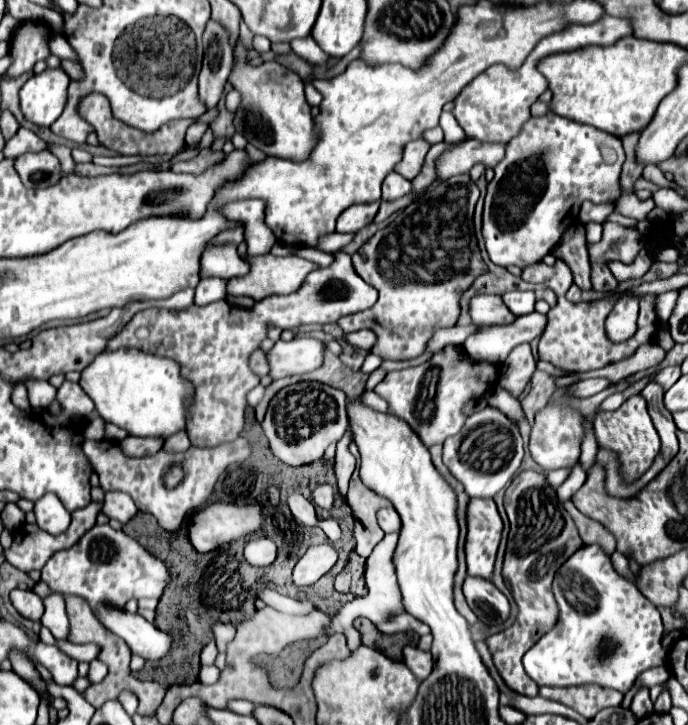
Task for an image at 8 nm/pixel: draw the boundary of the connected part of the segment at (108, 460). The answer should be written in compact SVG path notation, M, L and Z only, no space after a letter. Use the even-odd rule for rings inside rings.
M238 438L236 442L232 440L228 444L220 444L216 448L190 446L186 452L160 450L158 454L144 456L144 458L124 456L120 444L112 442L112 440L100 440L100 442L86 440L82 450L88 456L88 460L92 462L104 492L120 490L120 492L130 494L140 512L156 516L160 526L170 530L170 532L180 528L180 524L188 512L204 506L204 502L208 500L208 496L214 490L216 480L226 470L226 466L240 464L250 456L250 444L244 438ZM170 466L180 466L184 470L184 480L176 488L166 488L162 482L162 476Z

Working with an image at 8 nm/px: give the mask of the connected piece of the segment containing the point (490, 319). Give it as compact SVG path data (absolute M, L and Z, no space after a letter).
M474 296L470 302L470 316L478 326L510 324L516 316L506 308L500 296Z

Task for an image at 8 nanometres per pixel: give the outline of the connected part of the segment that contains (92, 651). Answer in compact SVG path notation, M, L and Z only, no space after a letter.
M64 648L64 654L68 654L68 656L72 656L76 662L90 662L92 658L96 658L98 656L98 650L96 648L82 648L82 650L68 650L68 648Z

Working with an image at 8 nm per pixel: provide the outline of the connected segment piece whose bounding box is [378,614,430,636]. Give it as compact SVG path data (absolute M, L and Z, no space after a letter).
M400 614L394 620L386 622L386 624L378 624L378 630L384 634L396 634L396 632L406 632L406 630L414 630L416 634L430 634L430 628L420 622L418 618L410 616L410 614Z

